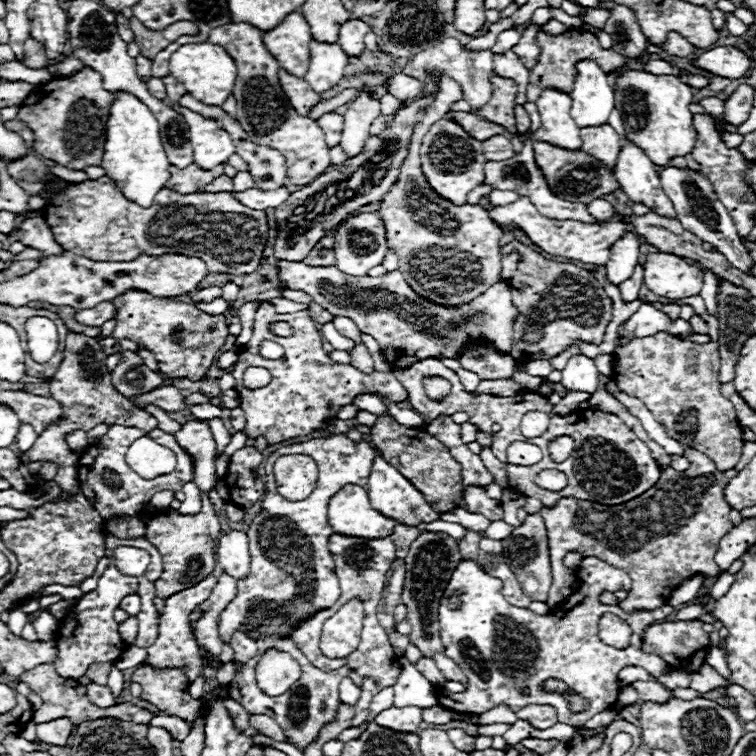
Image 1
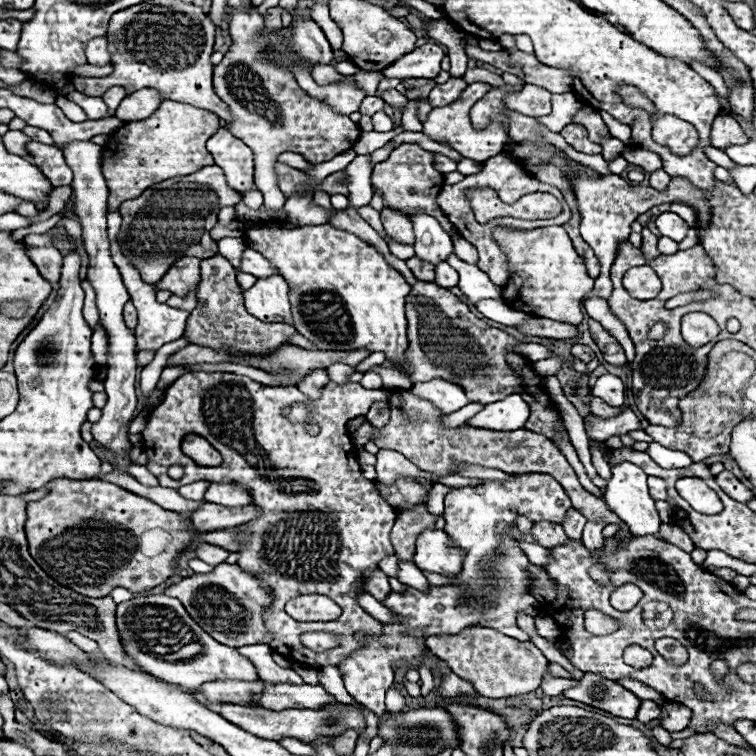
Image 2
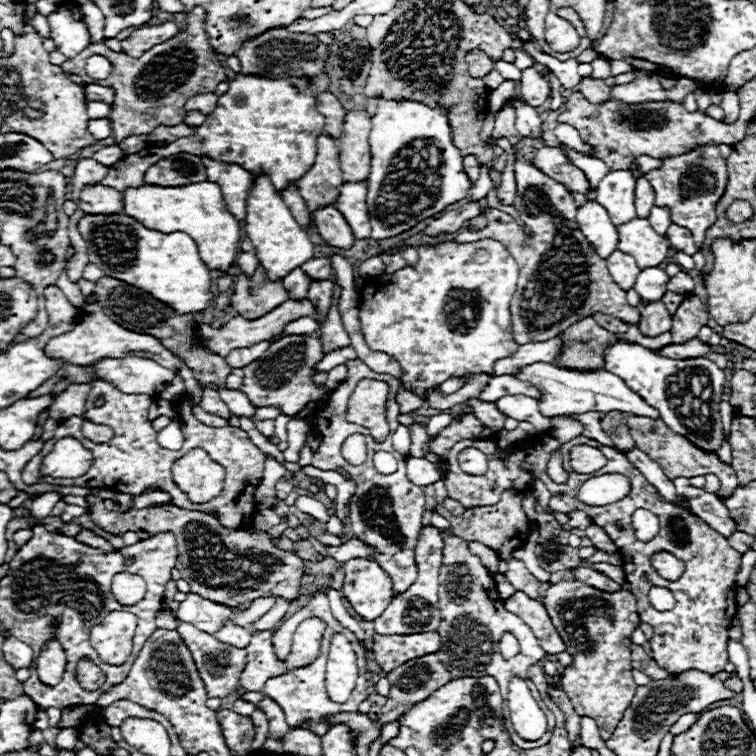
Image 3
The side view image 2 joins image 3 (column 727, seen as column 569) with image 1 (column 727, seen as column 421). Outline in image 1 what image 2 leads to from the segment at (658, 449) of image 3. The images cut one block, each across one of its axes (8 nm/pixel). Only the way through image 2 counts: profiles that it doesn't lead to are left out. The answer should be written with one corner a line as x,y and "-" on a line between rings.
718,322
718,332
710,332
710,326
708,326
708,335
712,340
708,342
708,344
698,344
698,342
690,342
690,340
678,340
678,338
674,338
674,336
670,336
670,334
654,334
654,336
646,336
646,338
636,338
636,340
632,340
632,342
628,342
626,346
616,346
614,348
614,380
616,380
616,384
618,384
618,388
622,390
622,392
626,392
626,394
630,394
630,396
636,396
636,398
640,398
644,404
646,404
646,408
652,412
652,416
656,418
656,422
658,424
662,424
664,426
664,430
666,430
666,434
670,436
670,438
674,438
674,440
678,440
680,444
684,444
684,446
690,446
690,448
696,448
696,450
700,450
700,452
704,452
714,464
716,464
716,468
720,468
720,472
724,472
724,470
728,470
728,468
734,468
736,466
736,462
740,460
740,454
742,454
742,446
744,446
744,440
742,440
742,426
740,426
740,422
738,422
738,418
736,418
736,410
734,410
734,404
728,400
728,398
724,398
722,396
722,392
720,392
720,380
718,380
718,370
720,370
720,352
718,352
718,338
719,338
719,322

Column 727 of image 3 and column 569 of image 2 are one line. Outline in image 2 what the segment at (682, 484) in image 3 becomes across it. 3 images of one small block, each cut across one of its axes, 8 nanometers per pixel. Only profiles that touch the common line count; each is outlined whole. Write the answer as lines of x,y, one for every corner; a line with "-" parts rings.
570,508
570,510
566,512
566,518
564,518
564,522
562,522
562,528
564,528
564,532
566,532
570,538
580,540
580,538
582,538
582,528
584,528
584,524
586,524
586,518
584,518
576,508

